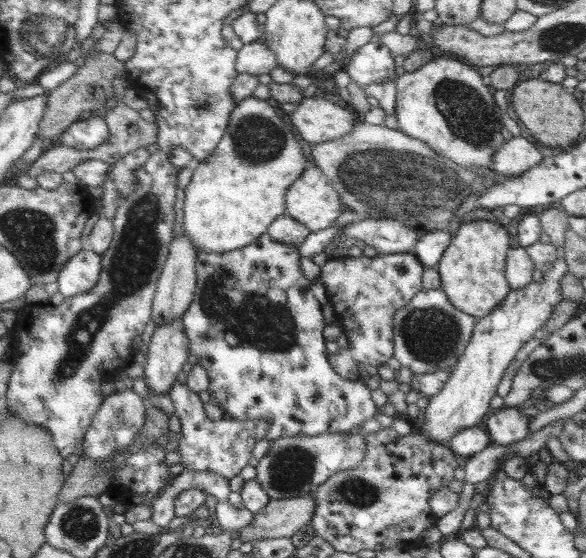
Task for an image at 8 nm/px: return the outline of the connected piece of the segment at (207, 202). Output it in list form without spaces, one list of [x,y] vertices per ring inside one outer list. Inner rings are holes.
[[[253,96],[236,103],[213,154],[193,163],[192,180],[184,189],[183,234],[188,236],[196,253],[242,250],[243,246],[266,233],[276,217],[287,214],[286,191],[302,175],[306,161],[303,148],[296,140],[295,128],[278,116],[273,106]]]

